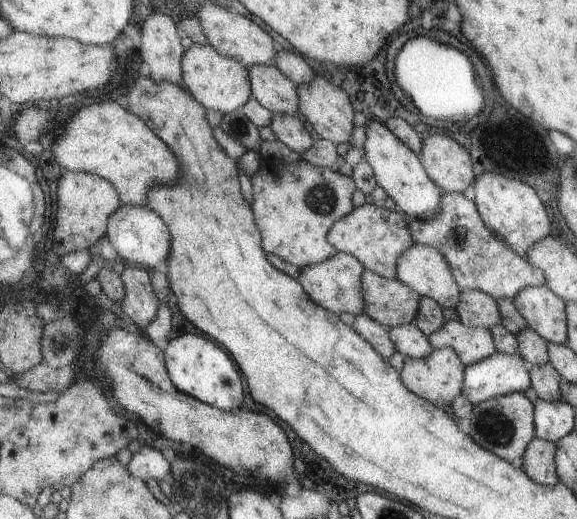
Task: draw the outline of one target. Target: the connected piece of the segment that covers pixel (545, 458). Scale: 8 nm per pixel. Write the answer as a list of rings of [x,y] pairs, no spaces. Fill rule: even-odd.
[[[534,438],[522,457],[523,468],[536,483],[554,486],[559,481],[555,471],[555,444],[542,438]]]

